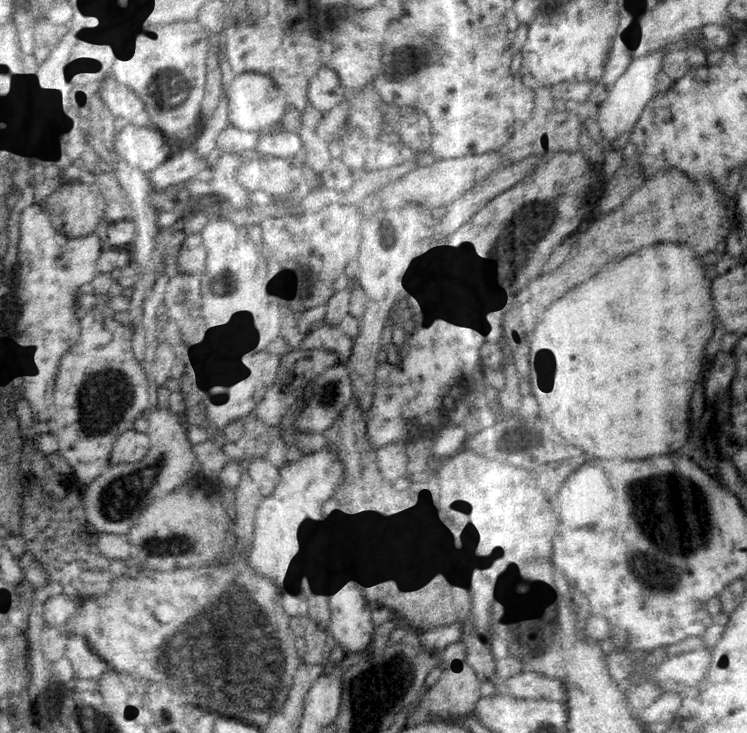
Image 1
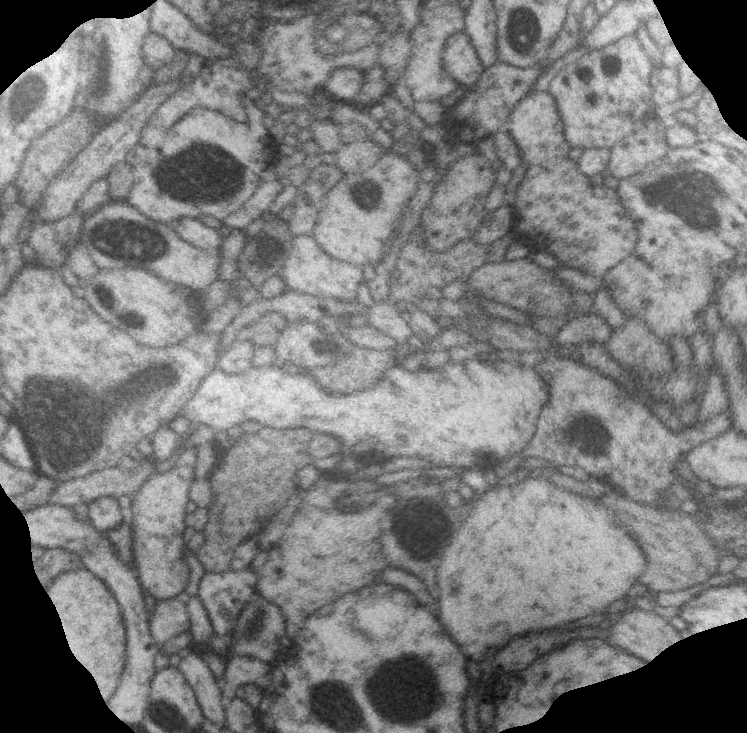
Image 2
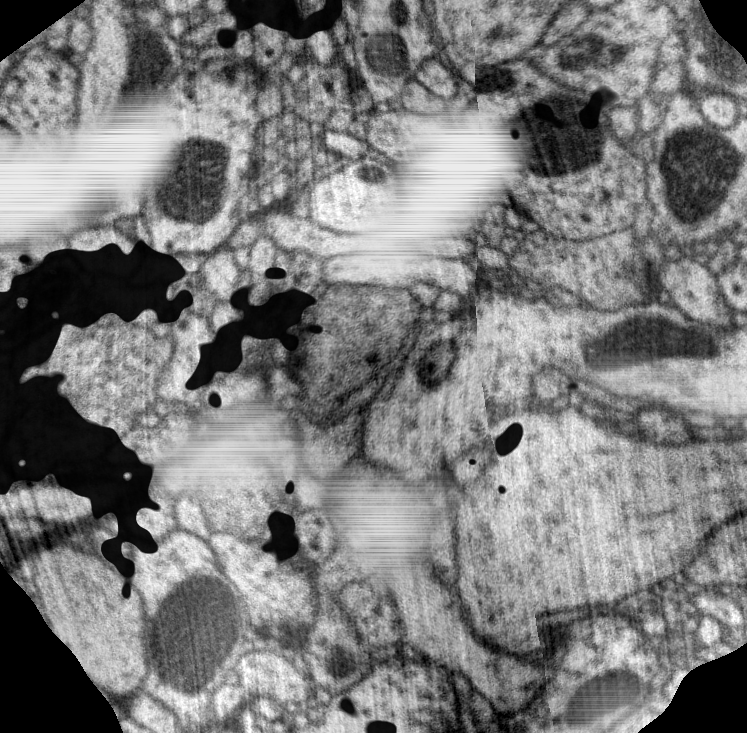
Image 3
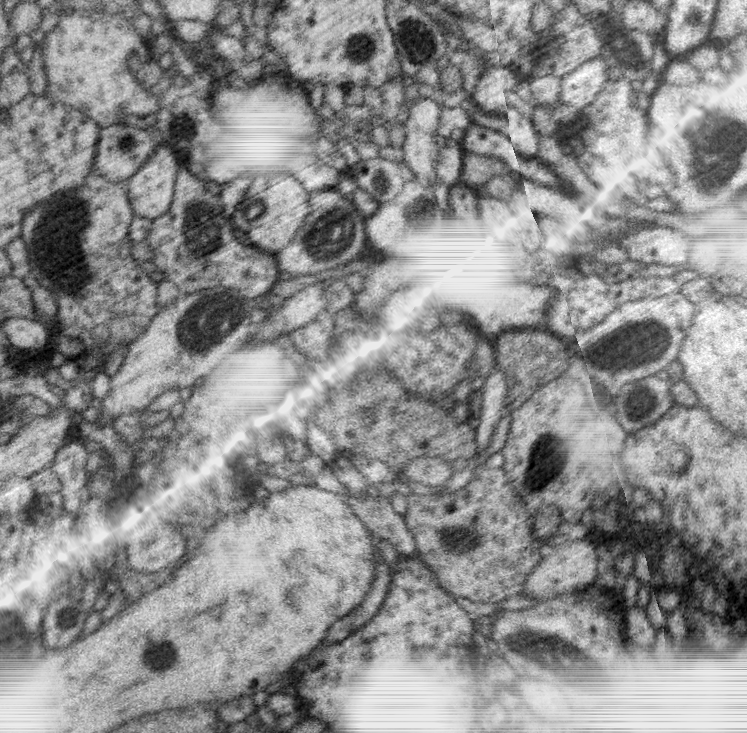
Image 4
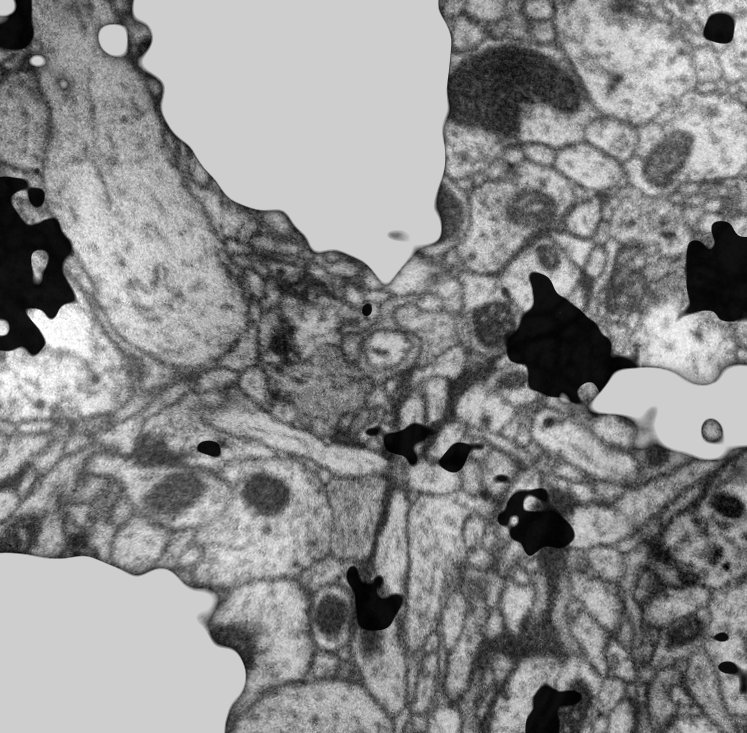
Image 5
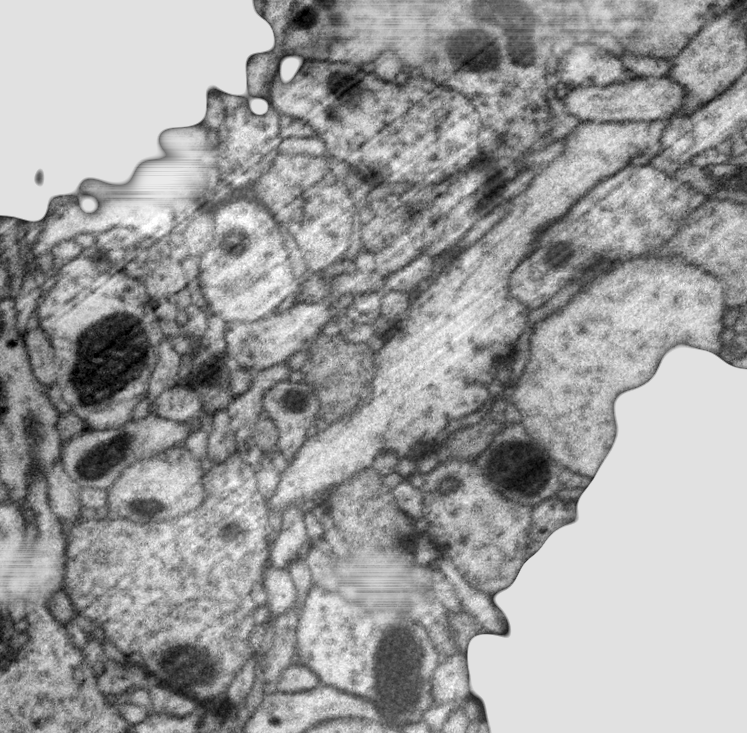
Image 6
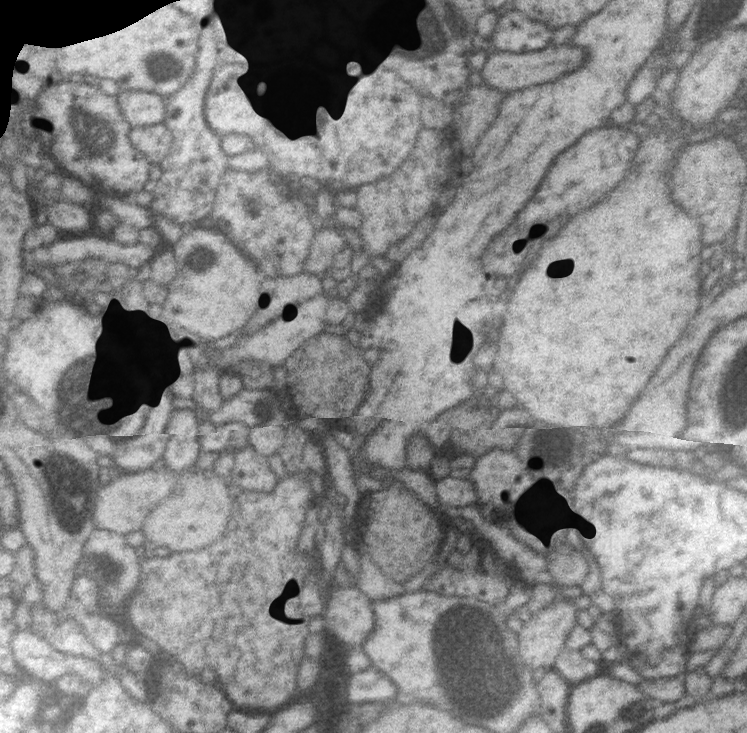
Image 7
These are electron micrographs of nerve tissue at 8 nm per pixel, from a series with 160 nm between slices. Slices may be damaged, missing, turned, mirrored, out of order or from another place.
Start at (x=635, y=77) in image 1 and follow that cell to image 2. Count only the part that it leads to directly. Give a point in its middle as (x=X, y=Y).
(x=728, y=463)

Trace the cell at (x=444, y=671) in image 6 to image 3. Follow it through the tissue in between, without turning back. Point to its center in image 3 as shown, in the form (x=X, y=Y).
(x=277, y=678)

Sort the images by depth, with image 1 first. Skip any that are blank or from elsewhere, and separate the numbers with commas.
1, 2, 6, 7, 3, 5, 4

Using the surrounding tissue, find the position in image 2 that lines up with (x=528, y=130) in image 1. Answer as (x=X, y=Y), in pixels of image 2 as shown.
(x=662, y=352)

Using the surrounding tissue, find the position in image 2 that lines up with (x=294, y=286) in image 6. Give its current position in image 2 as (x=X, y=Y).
(x=379, y=258)

